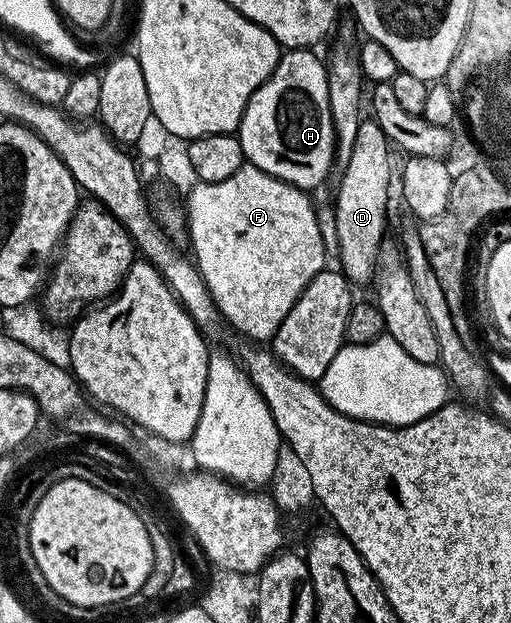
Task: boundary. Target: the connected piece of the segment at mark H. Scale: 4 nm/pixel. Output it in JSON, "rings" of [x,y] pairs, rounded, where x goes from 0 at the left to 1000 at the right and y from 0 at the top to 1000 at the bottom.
{"rings":[[[562,79],[534,117],[487,156],[464,212],[485,263],[575,300],[611,303],[648,279],[656,213],[646,185],[640,109],[609,79]]]}

